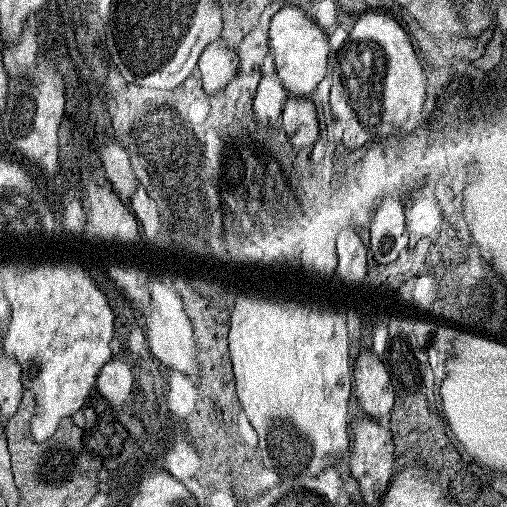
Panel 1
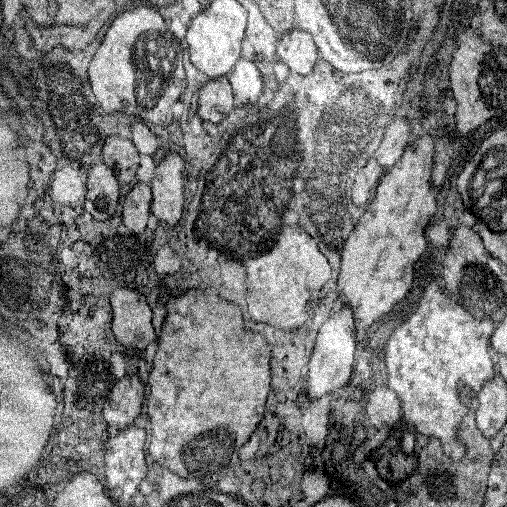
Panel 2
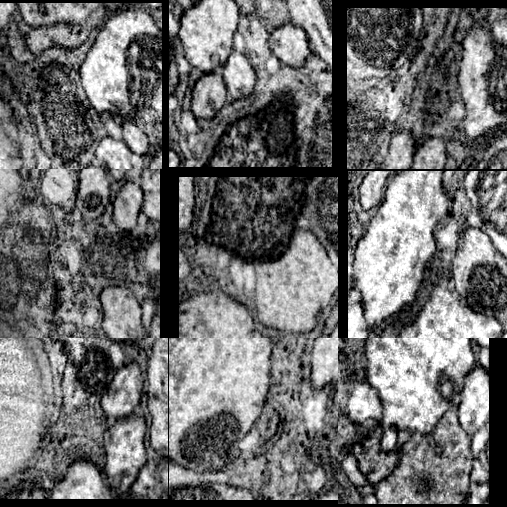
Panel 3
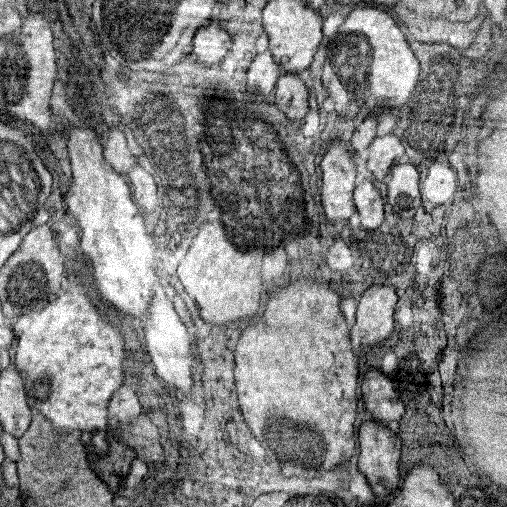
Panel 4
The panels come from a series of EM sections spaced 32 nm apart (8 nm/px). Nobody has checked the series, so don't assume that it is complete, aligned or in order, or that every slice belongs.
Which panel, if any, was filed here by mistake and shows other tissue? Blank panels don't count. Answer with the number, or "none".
none

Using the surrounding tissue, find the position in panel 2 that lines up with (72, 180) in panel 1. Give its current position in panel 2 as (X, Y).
(441, 146)

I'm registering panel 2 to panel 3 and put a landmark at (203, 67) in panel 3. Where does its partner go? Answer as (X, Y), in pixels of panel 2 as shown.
(209, 70)

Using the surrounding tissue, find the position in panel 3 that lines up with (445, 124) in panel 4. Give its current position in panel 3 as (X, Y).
(54, 127)

